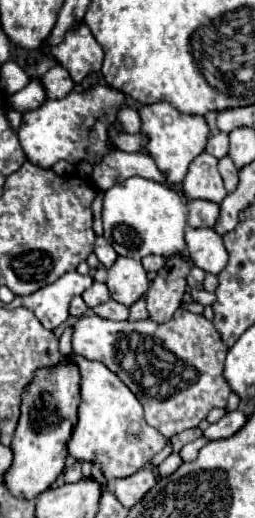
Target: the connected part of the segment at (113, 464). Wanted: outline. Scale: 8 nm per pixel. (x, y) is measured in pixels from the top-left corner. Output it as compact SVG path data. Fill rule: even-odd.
M71 356L81 370L81 406L79 420L69 440L69 454L77 460L91 460L101 464L101 472L107 480L125 478L141 470L157 452L163 450L167 438L145 422L143 406L137 396L101 362L85 360L83 356Z

